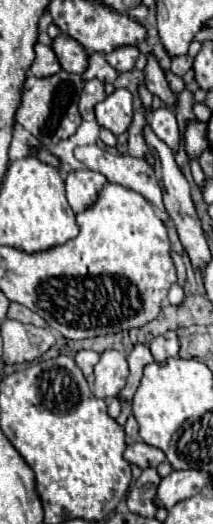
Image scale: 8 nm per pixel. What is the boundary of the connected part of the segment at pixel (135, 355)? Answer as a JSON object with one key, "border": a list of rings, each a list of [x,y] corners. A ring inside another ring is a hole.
{"border":[[[136,343],[136,345],[132,347],[130,355],[128,355],[130,377],[128,377],[128,383],[126,383],[126,387],[122,389],[122,393],[120,393],[120,397],[118,397],[120,401],[122,401],[122,399],[128,399],[128,401],[130,401],[130,399],[134,397],[134,393],[136,393],[136,389],[138,389],[138,385],[140,385],[140,379],[142,379],[144,365],[148,365],[150,361],[154,361],[154,357],[152,357],[148,345]]]}

